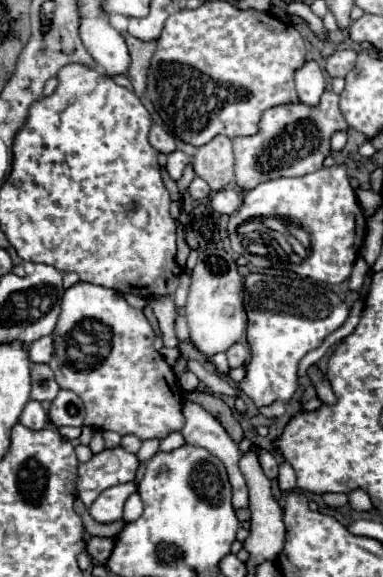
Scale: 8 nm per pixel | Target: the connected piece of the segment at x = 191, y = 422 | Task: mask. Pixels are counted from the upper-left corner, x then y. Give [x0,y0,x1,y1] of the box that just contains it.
[181,401,247,509]

